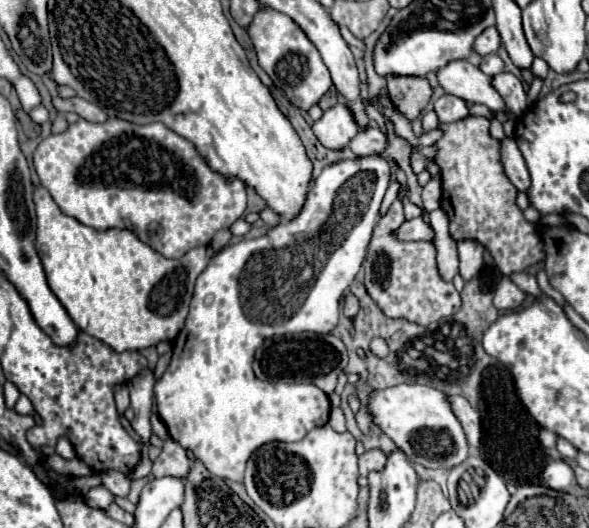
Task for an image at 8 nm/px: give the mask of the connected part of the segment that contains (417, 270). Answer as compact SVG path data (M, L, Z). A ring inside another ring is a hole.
M395 200L373 230L373 238L363 262L365 288L387 316L429 326L443 316L455 314L461 306L461 296L451 282L441 280L435 266L435 246L431 242L401 242L393 236L403 222L403 204L401 200Z

